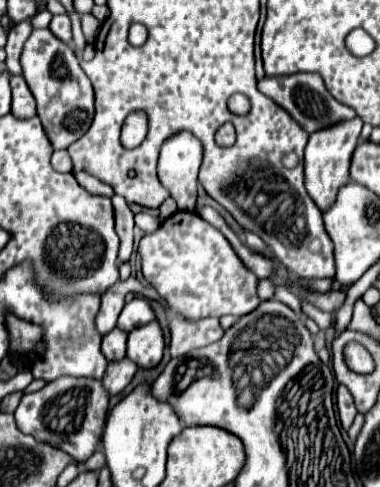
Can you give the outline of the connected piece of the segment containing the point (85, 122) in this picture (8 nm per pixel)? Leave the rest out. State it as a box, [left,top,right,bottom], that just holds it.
[21,29,95,149]

